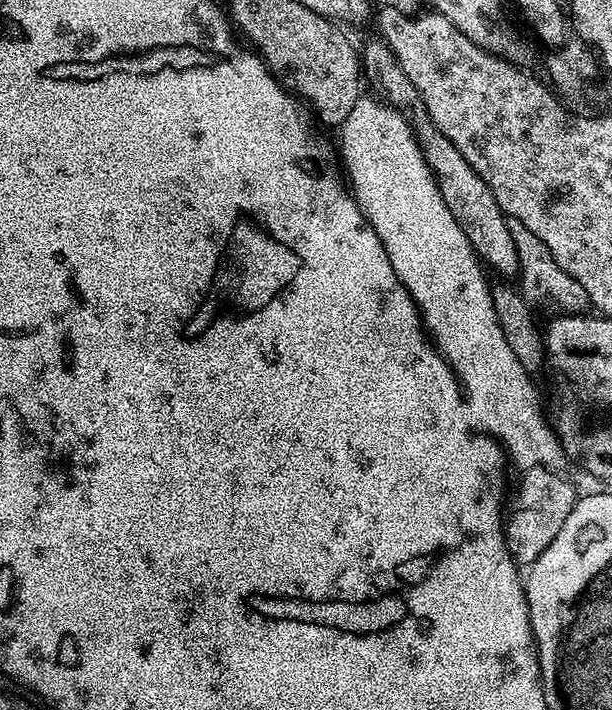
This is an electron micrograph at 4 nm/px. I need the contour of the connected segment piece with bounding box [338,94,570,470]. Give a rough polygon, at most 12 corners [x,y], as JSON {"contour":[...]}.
{"contour":[[364,94],[338,152],[483,435],[570,464],[408,117]]}

